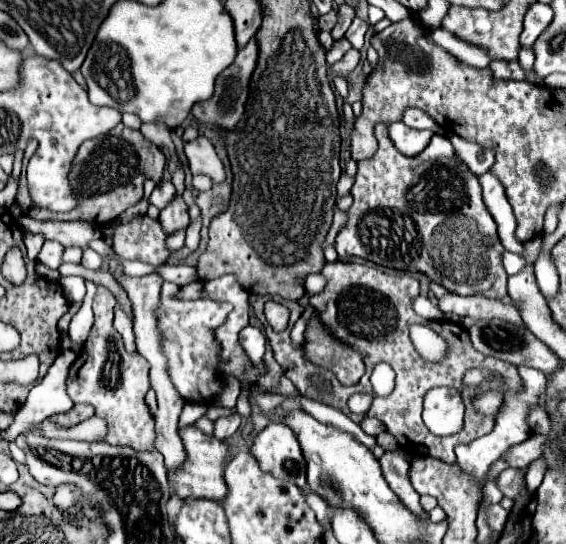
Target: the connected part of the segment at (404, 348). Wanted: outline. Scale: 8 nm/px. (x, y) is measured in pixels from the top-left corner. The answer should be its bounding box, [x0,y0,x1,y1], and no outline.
[310,261,522,465]

